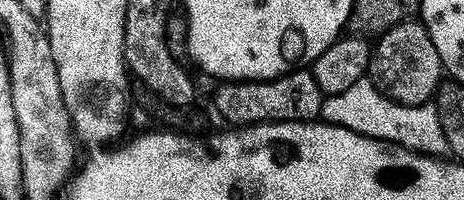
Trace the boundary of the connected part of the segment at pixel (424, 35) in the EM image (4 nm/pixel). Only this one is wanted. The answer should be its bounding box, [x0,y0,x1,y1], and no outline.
[368,21,442,103]

